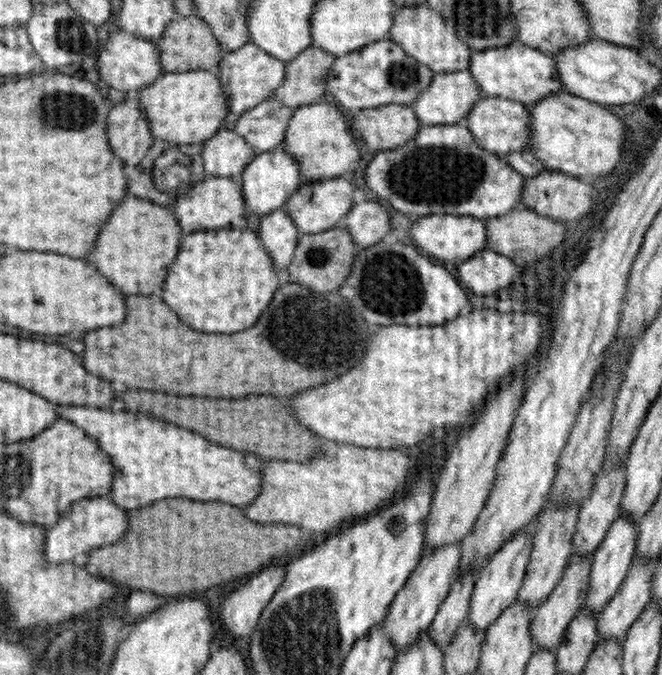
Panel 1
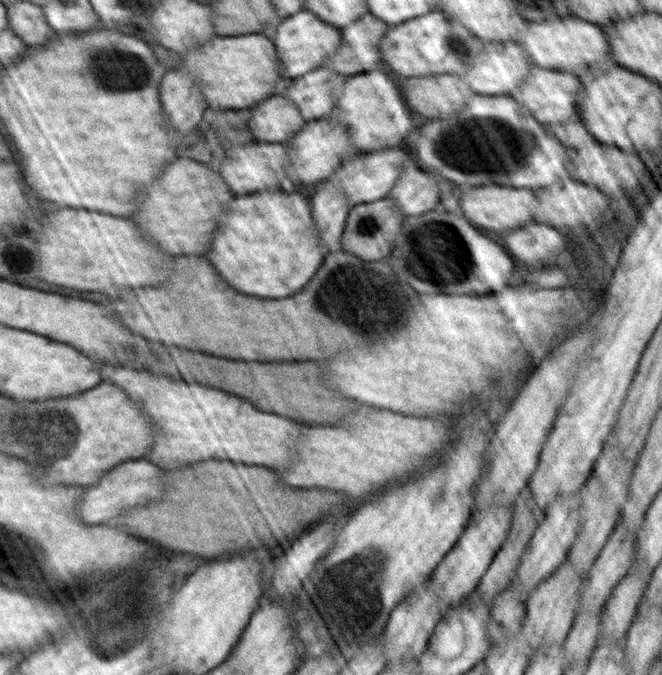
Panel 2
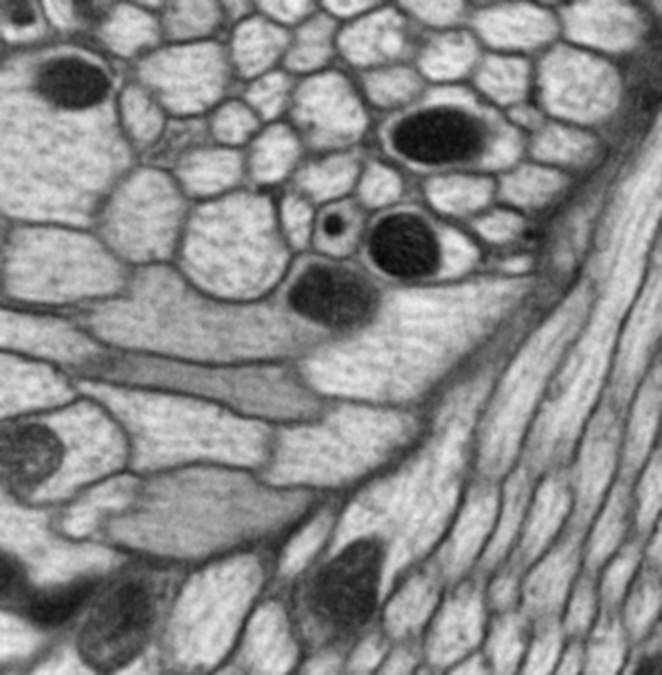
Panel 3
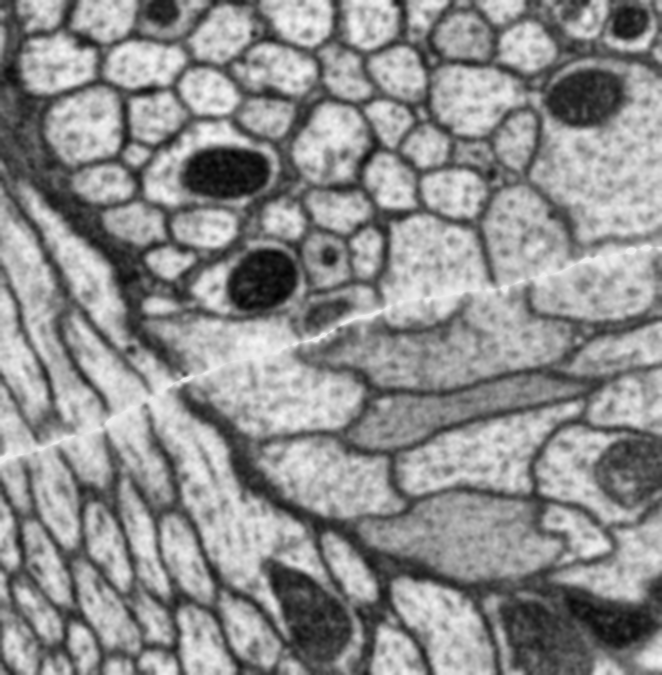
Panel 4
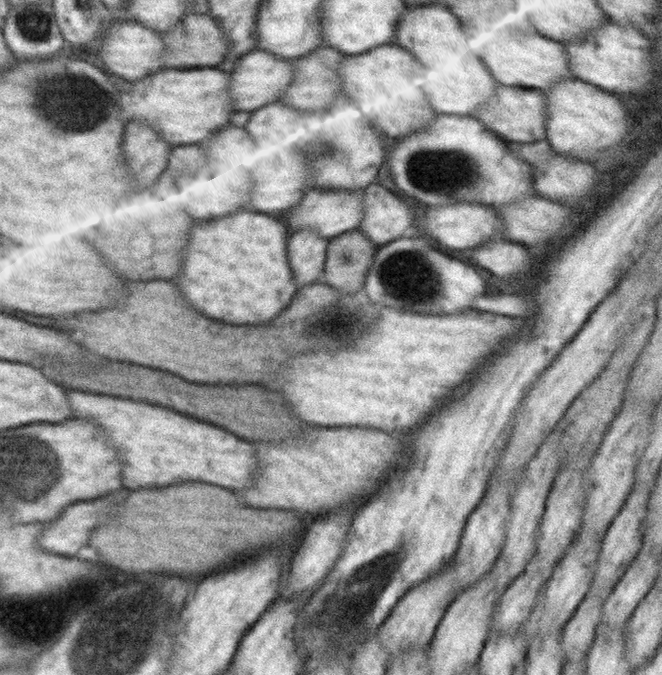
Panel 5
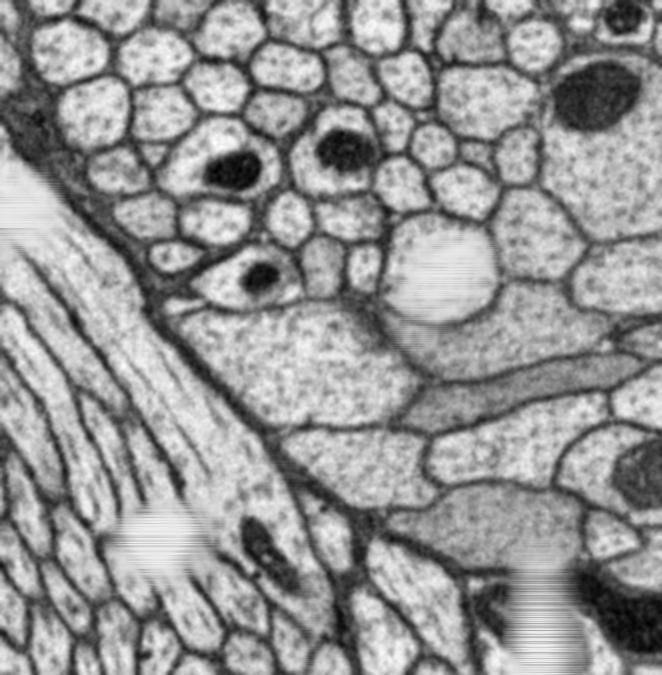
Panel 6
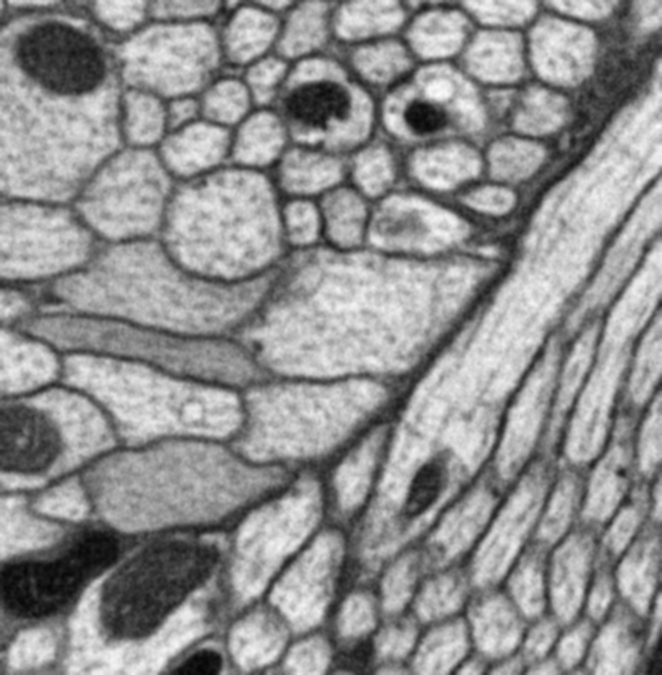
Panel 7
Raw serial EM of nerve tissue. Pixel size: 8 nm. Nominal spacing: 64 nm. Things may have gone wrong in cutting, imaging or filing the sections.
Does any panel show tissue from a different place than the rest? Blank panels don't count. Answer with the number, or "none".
none

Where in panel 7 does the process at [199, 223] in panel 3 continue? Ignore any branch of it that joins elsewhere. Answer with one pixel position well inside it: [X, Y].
[227, 224]

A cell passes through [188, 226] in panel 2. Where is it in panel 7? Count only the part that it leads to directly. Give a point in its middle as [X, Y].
[126, 200]

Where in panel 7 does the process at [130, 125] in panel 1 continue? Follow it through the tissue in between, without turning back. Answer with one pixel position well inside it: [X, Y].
[142, 121]

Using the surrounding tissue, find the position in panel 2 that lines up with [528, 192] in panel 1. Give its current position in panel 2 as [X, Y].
[582, 168]

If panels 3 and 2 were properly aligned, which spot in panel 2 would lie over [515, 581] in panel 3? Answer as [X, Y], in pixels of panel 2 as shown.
[523, 594]

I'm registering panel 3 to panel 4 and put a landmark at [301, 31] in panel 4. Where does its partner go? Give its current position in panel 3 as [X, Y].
[347, 0]

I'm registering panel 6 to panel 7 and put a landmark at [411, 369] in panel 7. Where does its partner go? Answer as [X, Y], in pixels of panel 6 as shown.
[263, 420]

